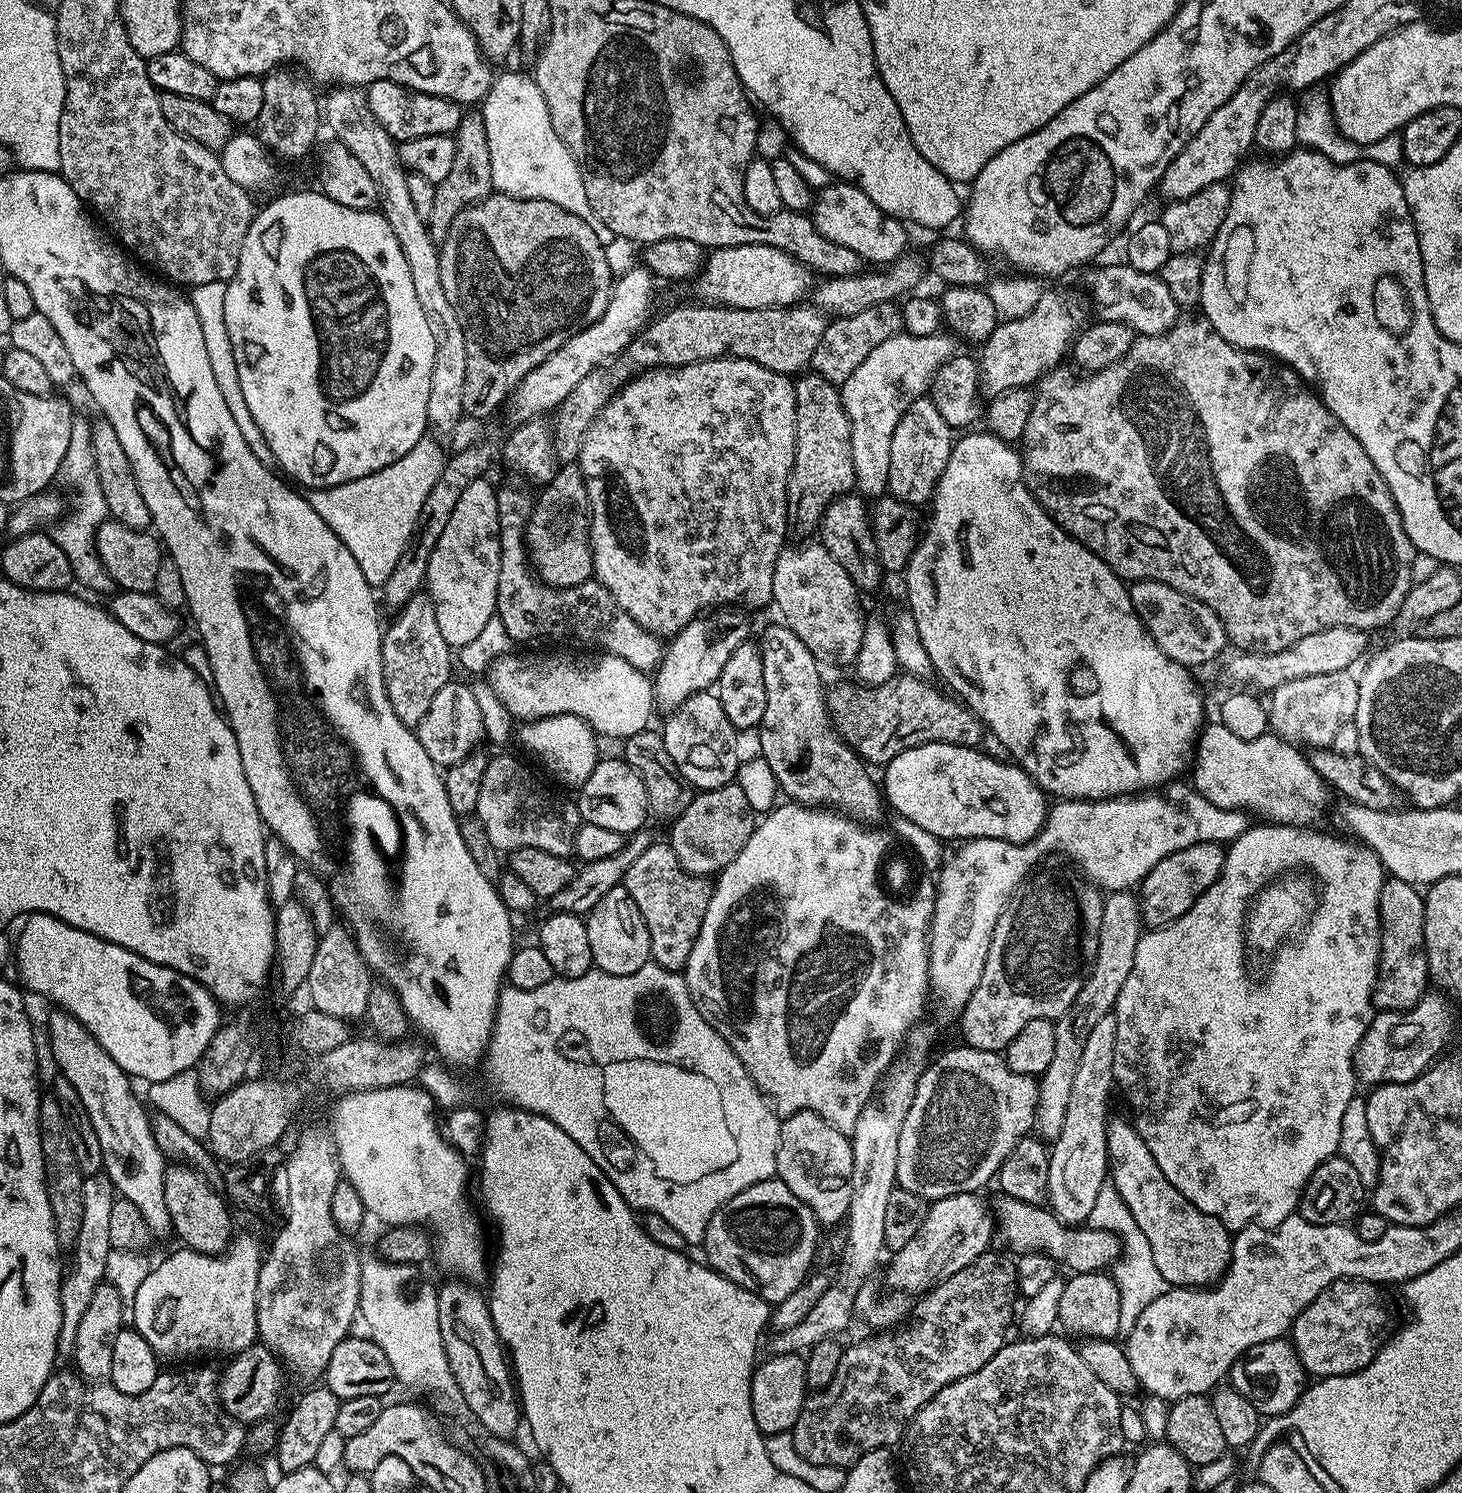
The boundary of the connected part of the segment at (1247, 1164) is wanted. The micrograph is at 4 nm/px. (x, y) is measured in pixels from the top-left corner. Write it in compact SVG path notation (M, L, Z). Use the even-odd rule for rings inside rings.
M1260 822L1260 823L1257 823L1257 825L1258 825L1258 826L1257 826L1257 828L1256 828L1256 825L1255 825L1255 826L1249 826L1249 827L1248 827L1248 828L1247 828L1247 829L1246 829L1246 831L1245 831L1245 832L1244 832L1244 833L1243 833L1243 834L1242 834L1242 835L1240 835L1240 837L1238 837L1238 839L1237 839L1237 840L1233 840L1233 841L1231 841L1231 843L1229 843L1229 844L1228 844L1228 845L1227 845L1227 848L1226 848L1226 851L1225 851L1225 853L1224 853L1224 865L1223 865L1223 866L1222 866L1222 870L1221 870L1221 871L1220 871L1220 877L1219 877L1219 878L1218 878L1218 879L1217 879L1217 880L1216 880L1216 881L1215 881L1215 882L1214 882L1214 886L1210 886L1210 887L1209 887L1209 888L1208 888L1208 889L1207 889L1207 890L1206 890L1206 891L1204 891L1204 893L1203 893L1203 894L1201 894L1201 895L1200 895L1200 896L1199 896L1199 898L1198 898L1198 899L1197 899L1197 900L1196 900L1196 901L1195 901L1195 902L1194 902L1194 906L1193 906L1193 907L1192 907L1192 908L1191 908L1191 909L1190 909L1190 910L1186 910L1186 914L1182 914L1182 918L1178 918L1178 919L1177 919L1177 920L1175 920L1175 921L1174 921L1174 922L1170 922L1170 923L1169 923L1169 924L1167 924L1167 925L1166 925L1166 926L1162 926L1162 927L1161 927L1161 928L1154 928L1154 929L1151 929L1151 930L1148 930L1148 931L1145 931L1145 932L1144 932L1144 933L1143 933L1143 935L1141 935L1141 938L1140 938L1140 941L1139 941L1139 942L1138 942L1138 950L1134 950L1134 970L1130 970L1130 978L1126 978L1126 986L1122 986L1122 990L1121 990L1121 991L1120 991L1120 993L1119 993L1119 994L1118 994L1118 998L1117 998L1117 999L1116 999L1116 1006L1115 1006L1115 1009L1114 1009L1114 1011L1115 1011L1115 1014L1116 1014L1116 1021L1117 1021L1117 1022L1118 1022L1118 1042L1117 1042L1117 1043L1116 1043L1116 1045L1115 1045L1115 1046L1114 1046L1114 1074L1115 1074L1115 1075L1116 1075L1116 1084L1117 1084L1117 1085L1119 1085L1119 1087L1121 1087L1121 1086L1122 1086L1122 1087L1124 1087L1124 1088L1125 1088L1125 1090L1126 1090L1126 1091L1128 1091L1128 1104L1129 1104L1129 1106L1130 1106L1130 1107L1132 1107L1132 1116L1133 1116L1133 1118L1132 1118L1132 1117L1131 1117L1131 1119L1132 1119L1132 1120L1133 1120L1133 1121L1134 1121L1134 1130L1135 1130L1135 1131L1136 1131L1136 1133L1138 1133L1138 1134L1139 1134L1139 1135L1140 1135L1140 1140L1141 1140L1141 1141L1142 1141L1142 1142L1146 1142L1146 1146L1147 1146L1147 1147L1148 1147L1148 1149L1149 1149L1149 1150L1150 1150L1150 1154L1154 1154L1154 1162L1155 1162L1155 1163L1156 1163L1156 1165L1157 1165L1157 1166L1158 1166L1158 1170L1162 1170L1162 1174L1163 1174L1163 1175L1164 1175L1164 1179L1166 1179L1166 1180L1169 1180L1169 1181L1170 1181L1170 1183L1172 1183L1172 1186L1173 1186L1173 1188L1177 1188L1177 1189L1178 1189L1178 1190L1179 1190L1179 1192L1180 1192L1180 1194L1181 1194L1181 1196L1184 1196L1184 1197L1186 1197L1186 1199L1187 1199L1187 1200L1188 1200L1188 1202L1189 1202L1189 1204L1192 1204L1192 1205L1193 1205L1193 1206L1195 1206L1195 1208L1196 1208L1196 1211L1197 1211L1197 1212L1205 1212L1205 1213L1206 1213L1206 1214L1210 1214L1210 1215L1211 1215L1211 1216L1212 1216L1212 1219L1214 1219L1214 1220L1217 1220L1217 1222L1219 1222L1219 1223L1220 1223L1220 1226L1221 1226L1221 1228L1226 1228L1226 1229L1229 1229L1229 1230L1239 1230L1239 1229L1242 1229L1242 1228L1246 1228L1246 1227L1248 1227L1248 1225L1250 1225L1250 1224L1257 1224L1257 1225L1258 1225L1258 1226L1262 1226L1262 1227L1263 1227L1263 1228L1277 1228L1277 1227L1278 1227L1278 1225L1279 1225L1279 1224L1281 1224L1281 1222L1282 1222L1282 1221L1284 1221L1284 1220L1285 1220L1285 1219L1286 1219L1286 1217L1287 1217L1287 1216L1291 1216L1291 1215L1293 1215L1293 1213L1295 1213L1295 1212L1296 1212L1296 1211L1297 1211L1297 1208L1298 1208L1298 1205L1299 1205L1299 1203L1300 1203L1300 1192L1301 1192L1301 1191L1302 1191L1302 1189L1304 1189L1304 1187L1305 1187L1305 1186L1306 1186L1306 1182L1307 1182L1307 1181L1308 1181L1308 1179L1309 1179L1309 1178L1310 1178L1310 1174L1314 1174L1314 1170L1315 1170L1315 1169L1316 1169L1316 1167L1317 1167L1317 1166L1318 1166L1318 1165L1320 1165L1320 1164L1321 1164L1321 1163L1322 1163L1322 1162L1326 1162L1326 1161L1327 1161L1327 1160L1328 1160L1328 1159L1329 1159L1329 1158L1331 1158L1331 1156L1335 1156L1335 1155L1337 1155L1337 1153L1339 1153L1339 1150L1340 1150L1340 1135L1341 1135L1341 1134L1342 1134L1342 1114L1346 1114L1346 1106L1347 1106L1347 1105L1348 1105L1348 1103L1349 1103L1349 1102L1351 1102L1351 1100L1353 1100L1353 1098L1354 1098L1354 1097L1355 1097L1355 1096L1356 1096L1356 1095L1357 1095L1357 1092L1356 1092L1356 1088L1357 1088L1357 1089L1358 1089L1358 1081L1357 1081L1357 1078L1356 1078L1356 1067L1355 1067L1355 1066L1354 1066L1354 1054L1355 1054L1355 1053L1356 1053L1356 1047L1357 1047L1357 1046L1358 1046L1358 1042L1362 1042L1362 1038L1363 1038L1363 1037L1364 1037L1364 1035L1365 1035L1365 1034L1366 1034L1366 1030L1367 1030L1367 1029L1368 1029L1368 1027L1369 1027L1369 1026L1370 1026L1370 1022L1371 1022L1371 1021L1372 1021L1372 1017L1373 1017L1373 1015L1374 1015L1374 1009L1373 1009L1373 1007L1372 1007L1372 991L1373 991L1373 990L1374 990L1374 986L1375 986L1375 985L1376 985L1376 971L1377 971L1377 970L1378 970L1378 966L1379 966L1379 965L1380 965L1380 907L1379 907L1379 906L1378 906L1378 898L1379 898L1379 897L1380 897L1380 895L1381 895L1381 894L1382 894L1382 886L1383 886L1383 885L1384 885L1384 881L1385 881L1385 879L1386 879L1386 873L1385 873L1385 871L1384 871L1384 867L1383 867L1383 866L1382 866L1382 862L1381 862L1381 861L1380 861L1380 859L1379 859L1379 858L1378 858L1378 854L1374 854L1374 850L1370 850L1370 849L1369 849L1369 848L1368 848L1368 847L1366 847L1366 845L1364 845L1364 844L1361 844L1361 843L1359 843L1359 842L1353 842L1353 841L1352 841L1352 840L1351 840L1351 839L1348 839L1348 840L1349 840L1349 841L1348 841L1348 840L1339 840L1339 838L1338 838L1338 837L1336 837L1336 836L1323 836L1323 834L1322 834L1322 833L1320 833L1320 832L1312 832L1312 831L1316 831L1316 830L1313 830L1313 829L1312 829L1312 828L1311 828L1311 827L1308 827L1308 826L1305 826L1305 827L1303 827L1303 828L1294 828L1294 827L1292 827L1292 825L1291 825L1291 824L1274 824L1274 823L1271 823L1271 822Z

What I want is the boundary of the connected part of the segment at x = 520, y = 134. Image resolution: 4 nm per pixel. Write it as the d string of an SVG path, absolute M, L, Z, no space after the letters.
M504 72L495 77L492 88L482 101L482 111L486 122L486 143L490 146L490 174L492 187L501 196L513 196L523 200L545 200L578 214L590 230L605 246L617 243L617 236L590 206L586 198L584 173L580 163L572 157L572 152L558 138L554 122L550 120L550 110L542 90L531 75L522 72Z

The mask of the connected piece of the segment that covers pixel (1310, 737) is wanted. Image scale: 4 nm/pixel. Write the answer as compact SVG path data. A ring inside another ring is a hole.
M1351 671L1314 674L1271 689L1272 701L1266 704L1269 729L1281 740L1308 750L1329 747L1334 733L1356 719L1360 682L1352 675Z

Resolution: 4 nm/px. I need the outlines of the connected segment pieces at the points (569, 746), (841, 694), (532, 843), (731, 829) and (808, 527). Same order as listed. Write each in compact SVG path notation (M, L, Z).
M547 716L541 720L529 720L521 723L520 744L553 776L564 784L579 786L590 778L594 770L598 753L596 753L597 733L582 718L577 716Z
M897 674L884 684L875 686L840 684L833 692L831 689L827 693L828 714L836 731L840 733L841 740L851 746L861 760L872 766L886 766L895 756L902 754L902 750L923 744L961 744L967 748L983 745L984 736L986 737L983 722L969 710L963 700L947 691L939 692L934 685L928 683L932 682L918 676Z
M492 756L486 766L486 774L482 774L482 791L478 793L478 806L474 813L475 819L482 822L482 826L486 826L486 835L490 837L490 842L494 842L494 846L501 853L510 854L516 848L537 848L538 850L546 850L546 854L558 854L559 856L571 857L573 855L572 847L574 846L574 834L579 830L582 823L580 818L580 810L575 799L567 800L564 796L559 796L552 788L547 788L526 765L520 760L515 760L512 756Z
M735 782L717 788L706 788L693 795L690 806L681 816L671 821L670 843L680 869L691 876L715 877L746 846L750 834L758 823L757 813L752 811L742 786Z
M804 374L795 381L795 386L796 453L788 479L788 518L793 529L815 533L830 502L856 488L852 424L842 406L837 385L821 376Z

